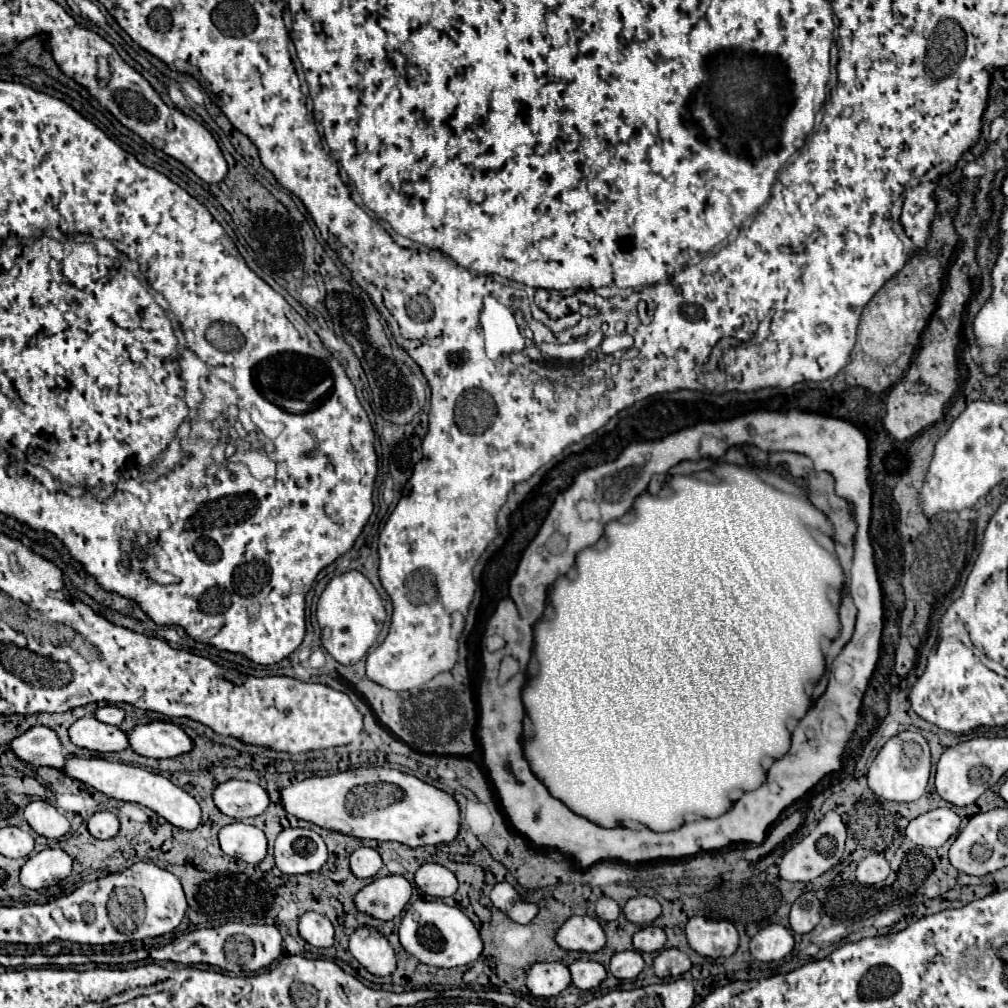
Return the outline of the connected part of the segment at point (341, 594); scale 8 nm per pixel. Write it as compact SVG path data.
M346 571L334 577L318 599L316 619L322 629L322 645L342 665L358 663L366 651L378 639L386 621L386 609L380 593L374 589L370 579L360 571Z

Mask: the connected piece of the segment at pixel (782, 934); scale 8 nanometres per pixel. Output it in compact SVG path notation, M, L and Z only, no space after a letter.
M782 925L760 929L750 941L750 953L758 961L778 961L794 949L792 933Z

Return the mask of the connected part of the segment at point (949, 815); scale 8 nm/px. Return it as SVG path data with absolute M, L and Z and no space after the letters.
M932 809L908 823L906 837L922 847L940 847L958 831L960 821L952 809Z

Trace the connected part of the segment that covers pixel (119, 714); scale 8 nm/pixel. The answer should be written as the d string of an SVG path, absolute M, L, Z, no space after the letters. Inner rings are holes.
M104 705L104 707L96 709L94 717L96 717L98 721L102 721L102 723L110 723L110 725L120 725L120 723L124 721L126 713L124 713L124 709L122 709L122 707L118 707L118 705Z

